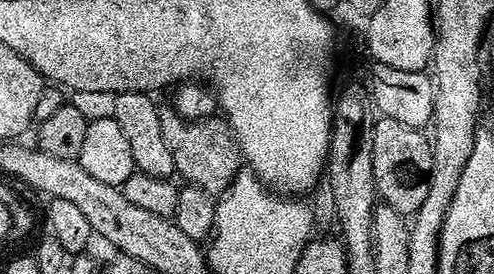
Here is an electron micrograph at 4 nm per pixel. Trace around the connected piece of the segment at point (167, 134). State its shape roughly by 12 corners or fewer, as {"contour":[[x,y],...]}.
{"contour":[[159,109],[183,183],[221,195],[244,166],[221,117]]}

